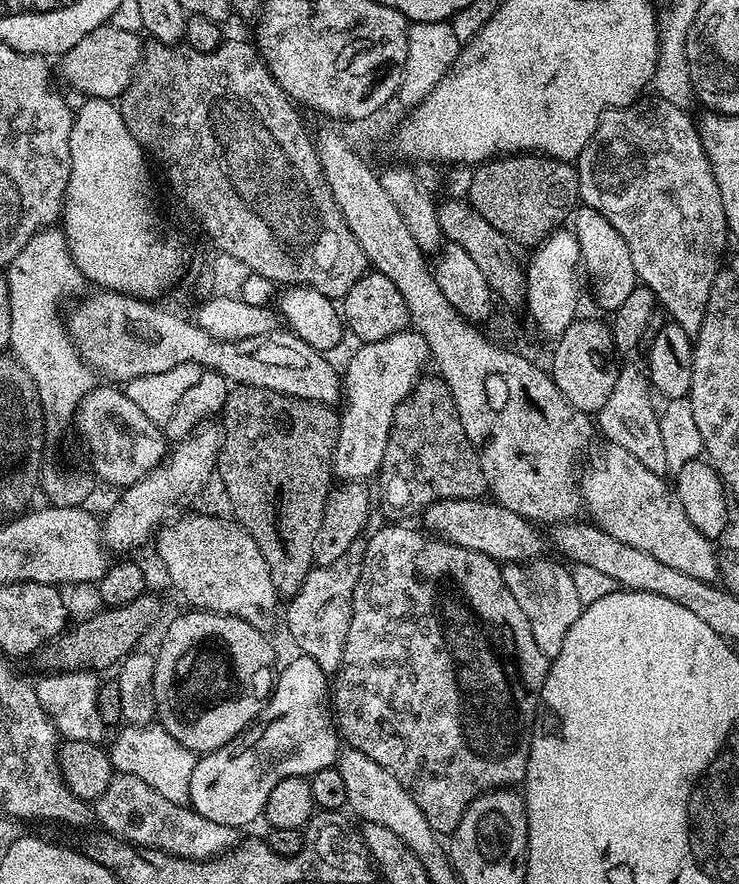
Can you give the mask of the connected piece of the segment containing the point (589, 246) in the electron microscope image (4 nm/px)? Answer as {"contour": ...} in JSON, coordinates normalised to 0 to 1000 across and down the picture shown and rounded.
{"contour":[[[783,232],[775,243],[774,261],[783,275],[788,305],[793,308],[801,328],[801,335],[808,346],[820,353],[834,352],[847,338],[853,337],[857,328],[863,325],[858,296],[854,295],[853,281],[842,265],[832,260],[815,242],[806,238]]]}

